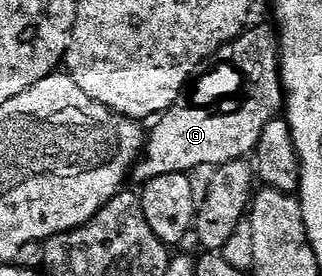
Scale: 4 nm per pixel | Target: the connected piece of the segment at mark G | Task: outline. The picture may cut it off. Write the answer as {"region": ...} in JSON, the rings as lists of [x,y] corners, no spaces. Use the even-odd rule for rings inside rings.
{"region":[[[272,24],[255,25],[217,50],[212,58],[218,93],[214,101],[186,109],[174,107],[156,118],[157,126],[148,130],[144,150],[133,166],[132,180],[144,183],[159,175],[192,174],[193,169],[204,165],[216,167],[248,158],[256,150],[263,127],[275,120],[280,109],[282,112],[283,90],[278,30]]]}

